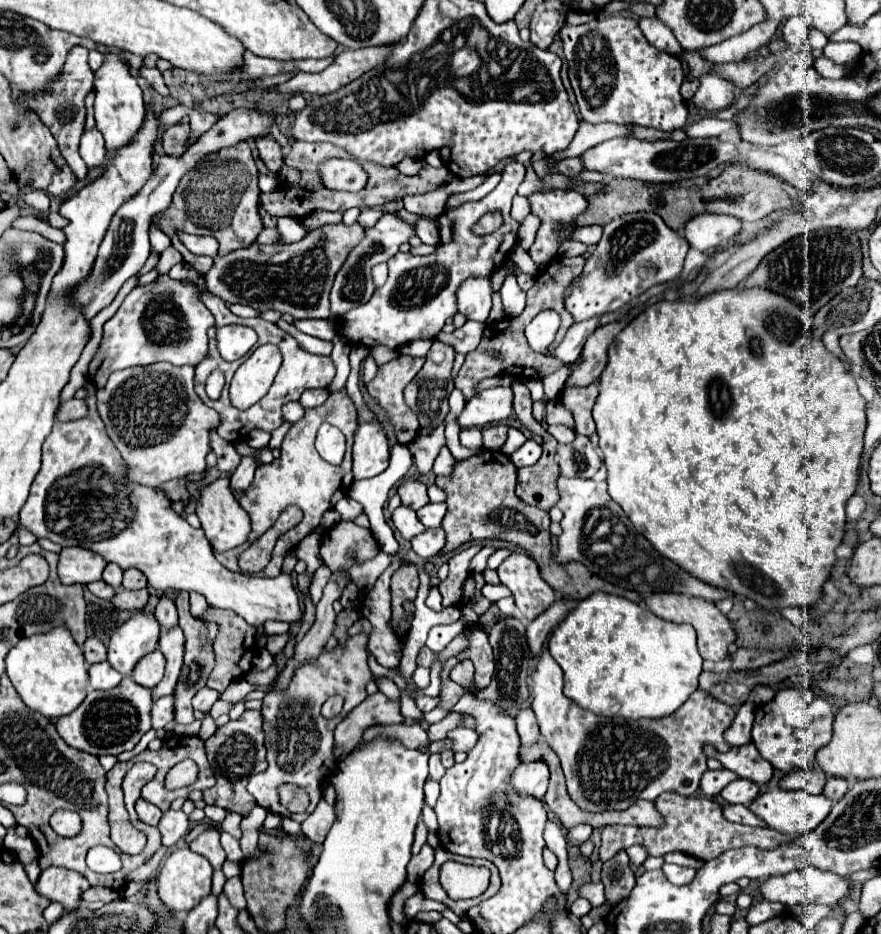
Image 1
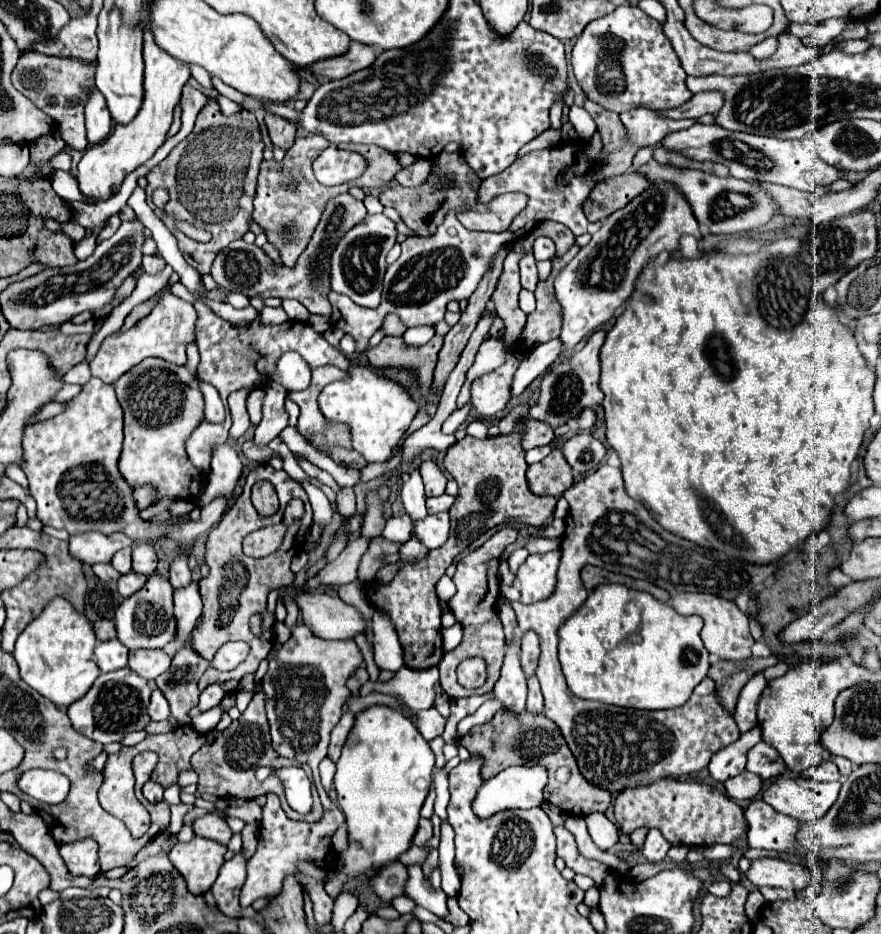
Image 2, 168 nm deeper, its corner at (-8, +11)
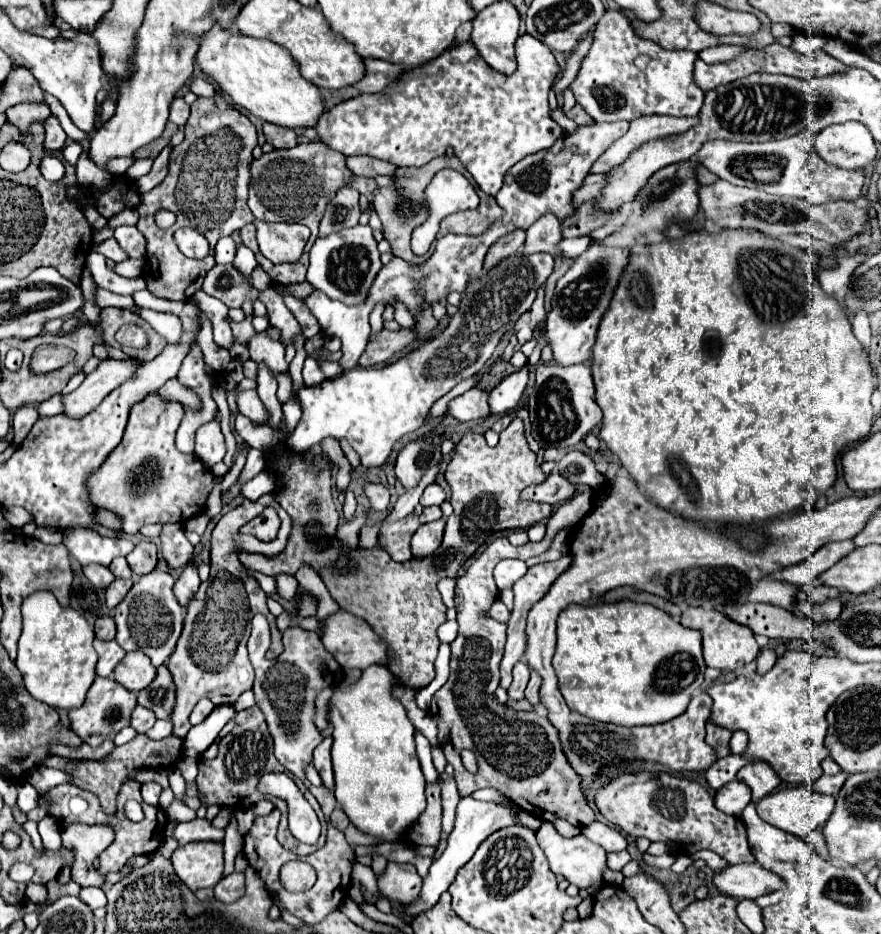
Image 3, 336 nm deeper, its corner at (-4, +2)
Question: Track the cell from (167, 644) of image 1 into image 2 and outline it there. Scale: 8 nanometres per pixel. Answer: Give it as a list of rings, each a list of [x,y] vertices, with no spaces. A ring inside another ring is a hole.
[[[190,582],[184,588],[174,590],[174,614],[178,620],[178,634],[176,640],[188,644],[188,634],[192,626],[196,626],[202,612],[202,598],[198,590],[198,582]]]

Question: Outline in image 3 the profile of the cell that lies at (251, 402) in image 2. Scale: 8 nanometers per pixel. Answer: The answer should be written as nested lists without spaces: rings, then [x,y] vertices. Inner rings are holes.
[[[236,415],[236,431],[250,447],[264,449],[264,443],[268,439],[268,429],[264,425],[254,427],[246,415]]]

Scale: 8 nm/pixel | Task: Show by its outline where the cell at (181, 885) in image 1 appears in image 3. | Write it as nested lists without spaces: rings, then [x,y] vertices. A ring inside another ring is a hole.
[[[200,841],[178,847],[170,857],[176,875],[192,889],[214,887],[224,877],[222,845]]]

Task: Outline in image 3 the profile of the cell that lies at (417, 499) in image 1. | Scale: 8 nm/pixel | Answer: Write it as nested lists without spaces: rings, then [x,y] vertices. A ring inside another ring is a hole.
[[[430,483],[430,485],[424,489],[422,497],[420,497],[420,505],[422,505],[422,507],[428,507],[428,505],[442,505],[444,499],[446,499],[444,489],[442,489],[438,483]]]

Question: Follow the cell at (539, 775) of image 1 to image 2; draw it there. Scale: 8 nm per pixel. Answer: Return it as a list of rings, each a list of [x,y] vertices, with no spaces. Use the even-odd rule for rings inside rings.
[[[512,766],[508,770],[502,770],[494,778],[486,780],[472,800],[472,812],[478,818],[490,818],[502,810],[514,810],[514,808],[534,808],[542,806],[542,790],[546,786],[546,774],[544,766]]]

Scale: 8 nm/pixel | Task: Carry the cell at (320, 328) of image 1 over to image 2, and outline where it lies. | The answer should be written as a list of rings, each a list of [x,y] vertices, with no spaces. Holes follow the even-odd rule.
[[[282,300],[282,304],[280,304],[284,310],[286,310],[286,314],[288,314],[288,318],[290,320],[296,320],[296,322],[306,322],[308,320],[308,310],[304,310],[304,306],[300,306],[300,302],[292,302],[292,300]]]

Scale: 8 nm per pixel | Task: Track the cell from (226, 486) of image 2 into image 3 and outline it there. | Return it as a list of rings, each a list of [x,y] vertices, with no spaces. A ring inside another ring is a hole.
[[[210,421],[196,431],[196,457],[204,465],[214,465],[224,459],[224,435],[218,421]]]

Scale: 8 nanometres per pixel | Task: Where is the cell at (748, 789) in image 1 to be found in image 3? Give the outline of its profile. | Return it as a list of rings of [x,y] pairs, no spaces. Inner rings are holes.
[[[730,781],[722,789],[718,789],[714,797],[714,805],[726,815],[734,815],[734,817],[738,817],[748,803],[752,803],[748,785],[740,781]]]

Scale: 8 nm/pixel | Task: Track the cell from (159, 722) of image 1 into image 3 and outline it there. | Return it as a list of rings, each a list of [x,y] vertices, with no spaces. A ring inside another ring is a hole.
[[[136,707],[134,713],[132,713],[132,727],[138,731],[138,733],[146,733],[154,727],[156,723],[156,715],[152,715],[152,711],[148,711],[146,707]]]

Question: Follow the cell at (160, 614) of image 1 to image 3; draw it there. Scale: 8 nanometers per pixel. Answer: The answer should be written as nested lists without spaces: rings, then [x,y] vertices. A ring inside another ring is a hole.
[[[180,523],[164,525],[162,533],[162,555],[170,569],[182,569],[192,561],[192,543],[184,535],[184,527]]]

